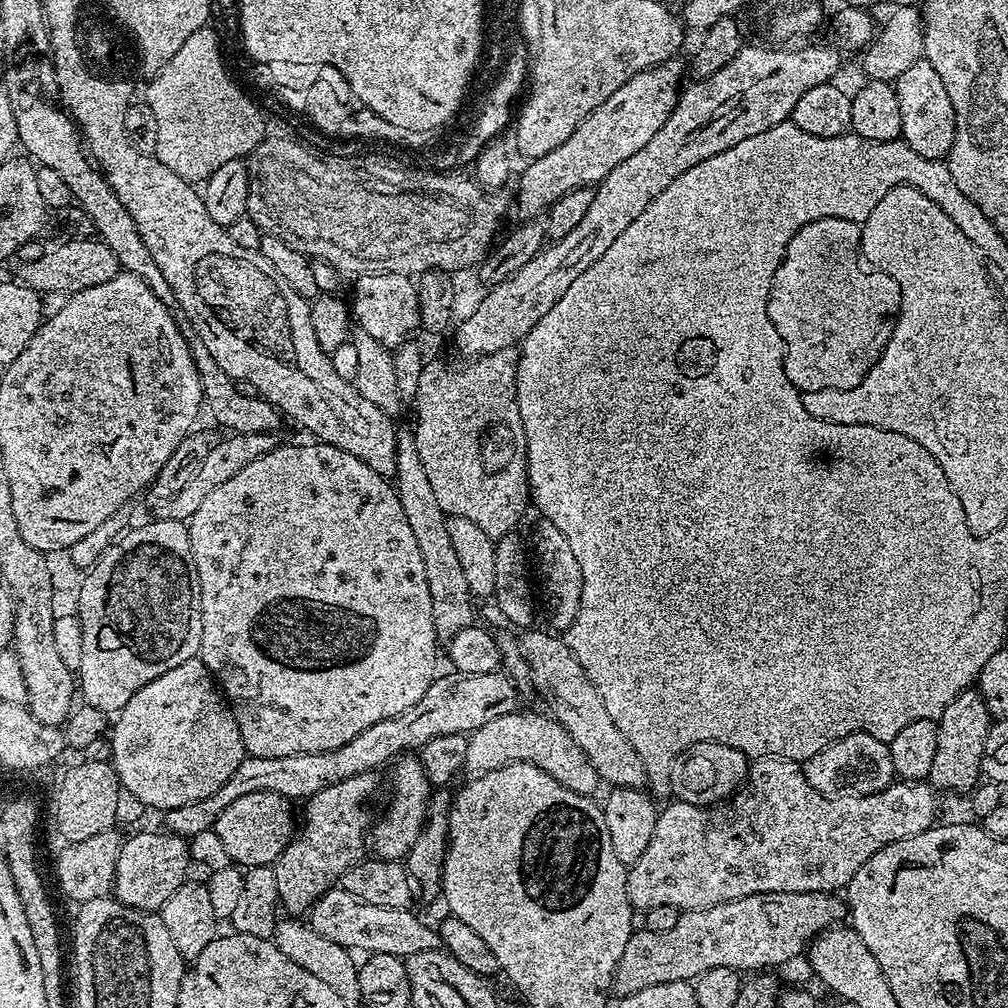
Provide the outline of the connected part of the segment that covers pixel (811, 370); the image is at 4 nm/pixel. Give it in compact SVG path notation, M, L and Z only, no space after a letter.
M837 216L818 218L802 226L784 247L784 257L770 286L768 313L784 343L786 378L795 388L807 389L810 381L836 383L840 390L858 386L864 372L874 366L892 332L893 317L900 311L900 289L890 286L893 283L890 274L869 270L862 263L860 229L861 225L854 220Z

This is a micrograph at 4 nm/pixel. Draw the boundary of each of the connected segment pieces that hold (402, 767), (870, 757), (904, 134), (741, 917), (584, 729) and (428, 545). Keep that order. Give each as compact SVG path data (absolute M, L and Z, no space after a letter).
M401 755L392 766L392 801L389 802L384 817L377 824L375 821L370 828L371 851L373 848L376 851L373 853L381 860L407 857L410 846L418 838L424 828L424 821L430 815L430 785L419 755Z
M852 732L849 736L828 744L826 750L818 750L814 758L803 761L802 767L806 782L810 782L814 790L825 794L865 796L881 792L894 782L888 744L865 732Z
M922 59L914 62L914 66L909 66L894 83L898 106L902 106L900 135L904 143L910 146L910 150L914 150L914 154L922 154L922 158L944 160L954 146L956 115L954 102L950 102L950 94L946 94L942 78L938 78L938 70L934 70L928 60Z
M767 892L766 894L750 894L746 898L734 898L727 900L721 904L715 904L709 908L694 908L691 910L681 911L678 922L674 922L674 926L670 926L670 930L665 932L649 932L647 930L633 931L632 936L626 942L626 948L622 950L622 956L616 968L613 970L612 982L610 985L611 991L617 997L628 996L631 992L642 990L646 986L658 986L662 982L682 982L693 981L696 975L702 970L714 970L714 966L730 966L735 968L741 974L752 974L757 970L768 970L771 964L784 964L787 960L792 960L796 955L803 953L807 949L811 940L813 940L824 929L830 928L841 923L840 919L845 919L846 904L843 899L839 900L839 895L831 892Z
M536 627L519 633L520 652L528 664L531 683L536 683L537 690L552 707L551 715L568 731L570 738L578 742L603 783L605 780L612 788L643 789L648 784L648 771L642 758L638 758L638 750L634 750L622 730L614 726L602 697L594 690L594 682L586 678L586 670L582 670L578 658L574 658L574 650L570 650L567 639L555 631L543 632Z
M411 427L396 429L396 475L394 487L398 498L402 502L402 510L406 514L406 522L410 522L410 530L414 530L414 538L418 542L418 551L422 554L422 562L426 566L426 586L430 586L430 602L432 603L432 617L436 627L437 637L441 641L448 642L461 628L470 627L474 624L472 618L472 603L474 597L470 586L466 582L466 574L462 572L462 565L458 562L458 553L450 542L450 530L448 529L448 516L438 506L438 497L434 495L434 489L426 475L426 469L422 467L422 458L418 454L416 434Z

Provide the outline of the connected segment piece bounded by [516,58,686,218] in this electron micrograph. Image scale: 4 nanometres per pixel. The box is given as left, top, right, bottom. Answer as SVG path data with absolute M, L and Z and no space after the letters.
M678 59L663 60L660 64L655 64L652 68L646 68L631 76L626 83L618 86L618 90L614 90L614 94L610 94L610 98L606 98L606 102L602 102L602 106L594 109L579 124L574 130L574 134L570 134L570 138L566 138L566 142L562 142L562 146L529 159L525 163L528 165L523 165L518 176L520 189L516 192L516 204L520 207L520 216L525 218L545 211L554 201L562 198L562 194L566 194L574 188L599 184L606 178L606 174L610 174L610 170L614 170L614 166L618 166L618 162L624 162L626 158L630 158L630 154L642 150L642 146L646 146L646 142L650 142L650 138L654 138L654 134L658 134L658 130L662 130L666 118L670 118L670 114L676 108L676 103L680 101L682 91L680 79L686 76L686 64L685 61L683 64Z

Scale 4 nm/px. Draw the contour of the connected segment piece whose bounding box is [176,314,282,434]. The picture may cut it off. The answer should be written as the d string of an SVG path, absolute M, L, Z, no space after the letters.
M180 314L176 316L176 325L181 334L186 338L186 342L190 346L190 354L194 358L194 366L198 370L198 378L202 386L202 394L204 395L203 407L209 412L222 427L228 428L229 433L237 432L271 432L277 431L276 427L280 424L281 409L275 403L266 401L260 394L251 396L248 392L236 388L233 377L226 370L222 370L222 366L218 366L218 362L214 362L214 357L210 355L210 350L206 350L206 346L198 338L198 334L194 330L191 322Z

